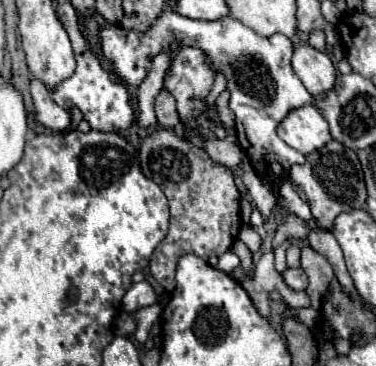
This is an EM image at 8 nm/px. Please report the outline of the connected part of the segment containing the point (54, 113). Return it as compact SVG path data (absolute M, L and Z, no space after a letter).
M37 78L31 80L31 98L33 98L37 122L41 122L45 128L57 130L57 132L63 132L69 128L69 122L71 122L69 112L53 102L49 88L43 82L39 82Z

